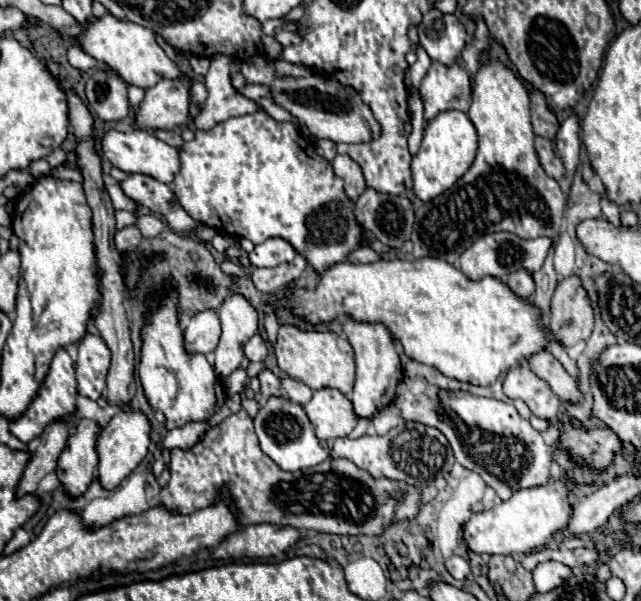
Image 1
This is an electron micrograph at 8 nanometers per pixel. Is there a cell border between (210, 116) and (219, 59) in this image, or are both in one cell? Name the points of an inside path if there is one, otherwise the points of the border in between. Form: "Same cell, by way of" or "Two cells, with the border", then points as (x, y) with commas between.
Same cell, by way of (210, 109), (220, 77)

